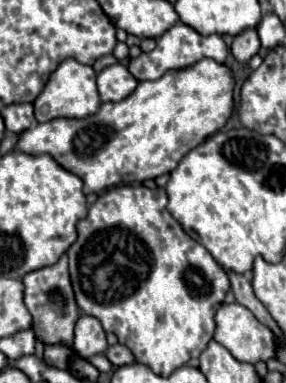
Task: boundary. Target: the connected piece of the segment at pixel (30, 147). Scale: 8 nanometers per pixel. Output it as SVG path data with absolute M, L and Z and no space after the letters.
M198 61L190 67L168 71L156 81L140 81L136 91L118 103L102 103L100 111L86 119L52 119L46 123L38 123L34 129L26 129L20 133L16 149L28 155L48 153L60 167L78 175L84 181L84 193L100 193L114 185L130 185L136 181L156 179L162 173L170 173L176 169L178 161L200 145L208 135L218 131L232 113L232 89L234 77L226 65L218 65L216 61Z

